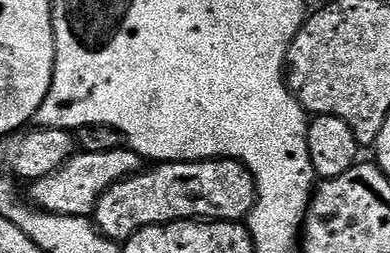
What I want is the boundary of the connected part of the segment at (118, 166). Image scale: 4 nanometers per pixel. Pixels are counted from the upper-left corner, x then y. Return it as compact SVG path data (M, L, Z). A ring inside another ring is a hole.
M120 146L110 153L86 153L80 151L72 156L62 169L50 173L50 177L35 180L28 191L27 198L31 206L49 211L51 215L65 215L66 217L88 217L95 212L98 201L118 181L129 179L132 175L140 174L142 160L137 151L127 146Z

